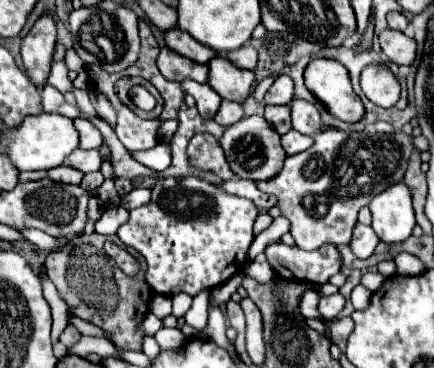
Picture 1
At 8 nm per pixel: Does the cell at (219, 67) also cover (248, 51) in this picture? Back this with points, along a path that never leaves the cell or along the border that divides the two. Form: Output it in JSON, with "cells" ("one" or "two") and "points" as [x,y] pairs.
{"cells":"two","points":[[224,54],[225,57],[228,60],[230,60],[232,64],[235,64],[238,68],[254,71]]}

